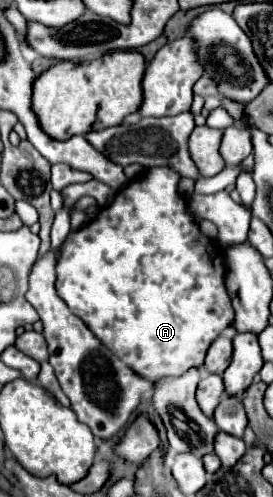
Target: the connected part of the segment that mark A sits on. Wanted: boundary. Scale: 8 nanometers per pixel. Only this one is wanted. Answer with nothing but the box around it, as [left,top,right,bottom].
[56,167,234,383]

